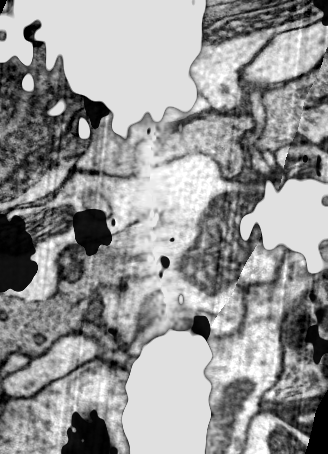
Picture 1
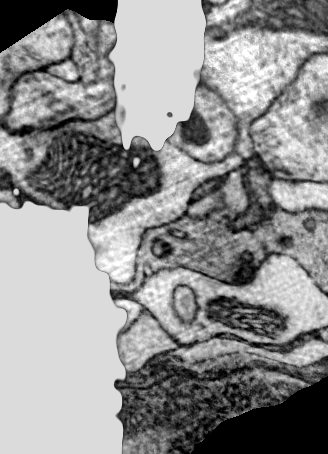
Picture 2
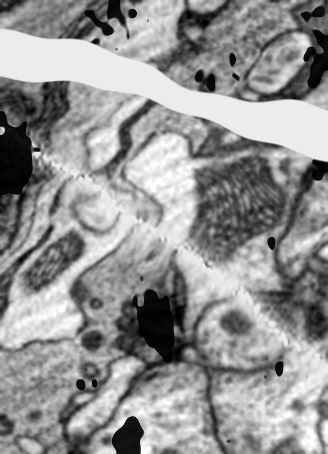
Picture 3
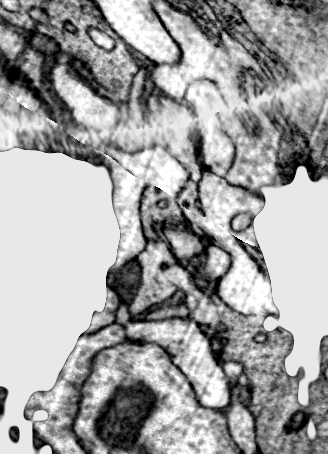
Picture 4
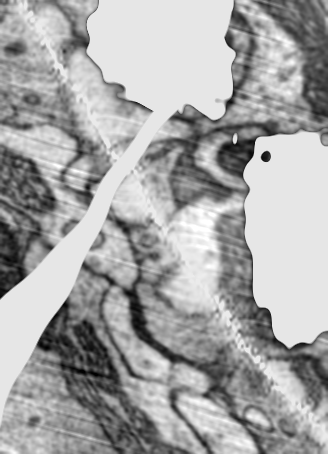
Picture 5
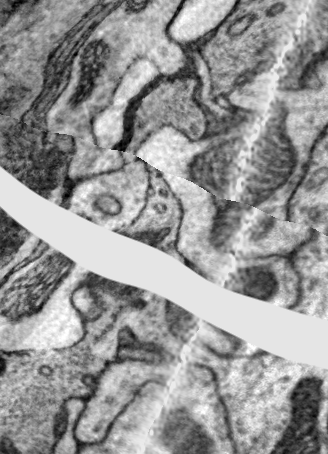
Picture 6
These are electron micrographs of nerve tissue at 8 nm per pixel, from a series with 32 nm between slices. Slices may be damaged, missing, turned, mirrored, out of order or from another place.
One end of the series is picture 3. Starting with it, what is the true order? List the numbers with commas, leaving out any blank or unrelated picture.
3, 2, 1, 6, 4, 5

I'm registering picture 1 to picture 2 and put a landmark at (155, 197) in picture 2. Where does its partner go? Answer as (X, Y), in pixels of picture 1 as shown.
(178, 256)

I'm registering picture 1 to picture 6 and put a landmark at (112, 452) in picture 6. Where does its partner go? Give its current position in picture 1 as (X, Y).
(36, 412)

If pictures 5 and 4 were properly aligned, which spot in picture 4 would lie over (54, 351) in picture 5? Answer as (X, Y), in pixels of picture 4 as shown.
(294, 115)

